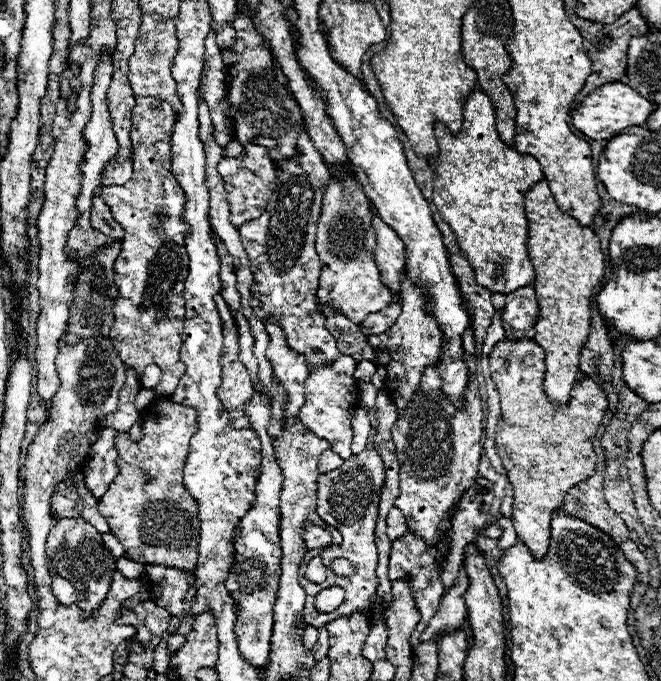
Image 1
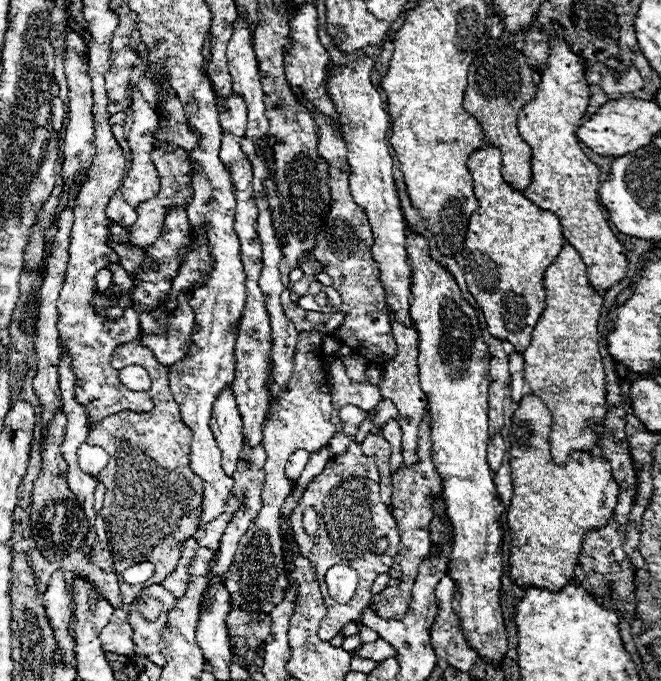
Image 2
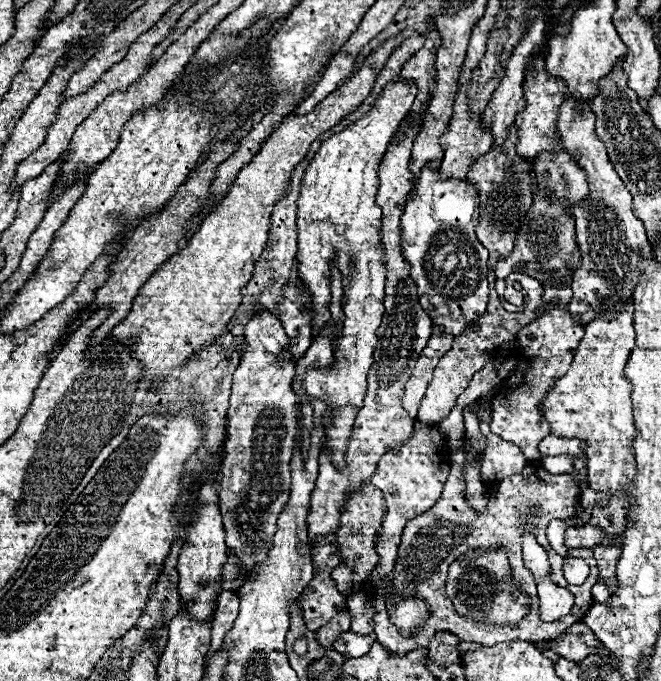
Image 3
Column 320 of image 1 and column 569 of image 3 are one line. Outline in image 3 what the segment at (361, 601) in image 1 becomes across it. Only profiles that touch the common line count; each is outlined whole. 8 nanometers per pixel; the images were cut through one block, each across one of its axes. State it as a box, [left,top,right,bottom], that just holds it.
[370,440,598,654]

